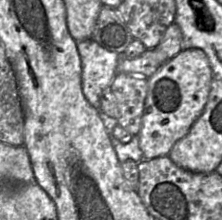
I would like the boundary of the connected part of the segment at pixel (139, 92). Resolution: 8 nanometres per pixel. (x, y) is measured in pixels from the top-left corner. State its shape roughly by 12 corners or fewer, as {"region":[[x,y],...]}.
{"region":[[118,72],[117,123],[141,129],[148,78]]}

